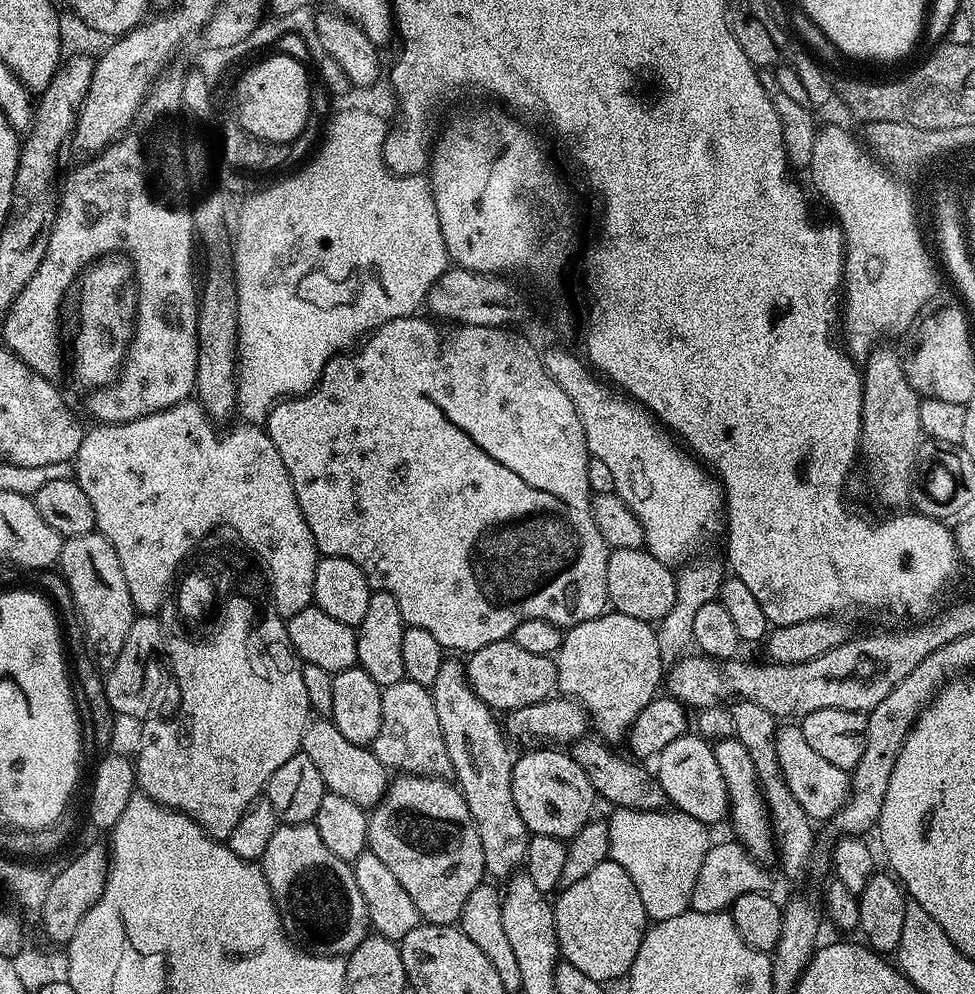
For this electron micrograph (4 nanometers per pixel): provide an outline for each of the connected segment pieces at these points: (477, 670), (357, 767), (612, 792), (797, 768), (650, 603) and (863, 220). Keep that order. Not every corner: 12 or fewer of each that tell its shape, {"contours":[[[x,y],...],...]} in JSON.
{"contours":[[[510,638],[466,660],[468,685],[500,714],[557,691],[555,659]],[[312,718],[300,752],[325,789],[371,810],[390,783],[371,747]],[[579,736],[570,755],[601,801],[663,809],[659,780],[643,763]],[[795,723],[777,731],[780,773],[814,822],[848,801],[847,771]],[[644,548],[609,551],[609,605],[659,622],[676,572]],[[847,127],[814,138],[844,232],[843,343],[911,329],[936,292],[912,213]]]}

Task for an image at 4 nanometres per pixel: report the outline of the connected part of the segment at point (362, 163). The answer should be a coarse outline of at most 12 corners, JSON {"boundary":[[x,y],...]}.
{"boundary":[[344,108],[234,216],[260,426],[449,271],[427,175]]}

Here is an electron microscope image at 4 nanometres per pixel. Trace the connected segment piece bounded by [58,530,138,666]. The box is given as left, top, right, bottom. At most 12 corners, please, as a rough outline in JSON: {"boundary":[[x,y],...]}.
{"boundary":[[69,536],[58,571],[110,666],[138,615],[114,546]]}

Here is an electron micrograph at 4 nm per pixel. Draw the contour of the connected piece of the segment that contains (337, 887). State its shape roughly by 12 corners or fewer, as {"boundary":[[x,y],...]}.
{"boundary":[[315,823],[277,826],[262,867],[303,951],[369,935],[352,864]]}

